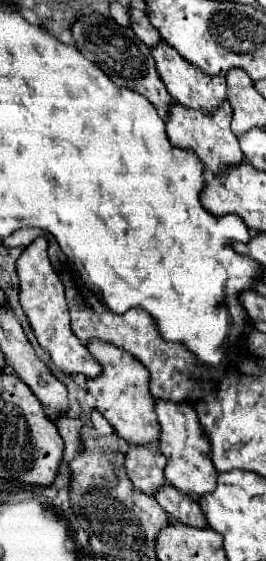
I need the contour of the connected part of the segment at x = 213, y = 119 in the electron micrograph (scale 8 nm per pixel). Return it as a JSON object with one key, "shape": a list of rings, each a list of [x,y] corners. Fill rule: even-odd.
{"shape":[[[224,101],[212,113],[204,113],[204,111],[188,109],[188,107],[182,107],[182,105],[174,105],[170,109],[170,121],[166,123],[166,133],[168,133],[168,139],[174,147],[192,149],[200,157],[202,165],[208,171],[212,171],[214,175],[220,175],[220,171],[224,171],[228,167],[236,167],[238,163],[244,161],[238,137],[230,131],[230,121],[232,121],[232,107],[230,107],[228,101]]]}

